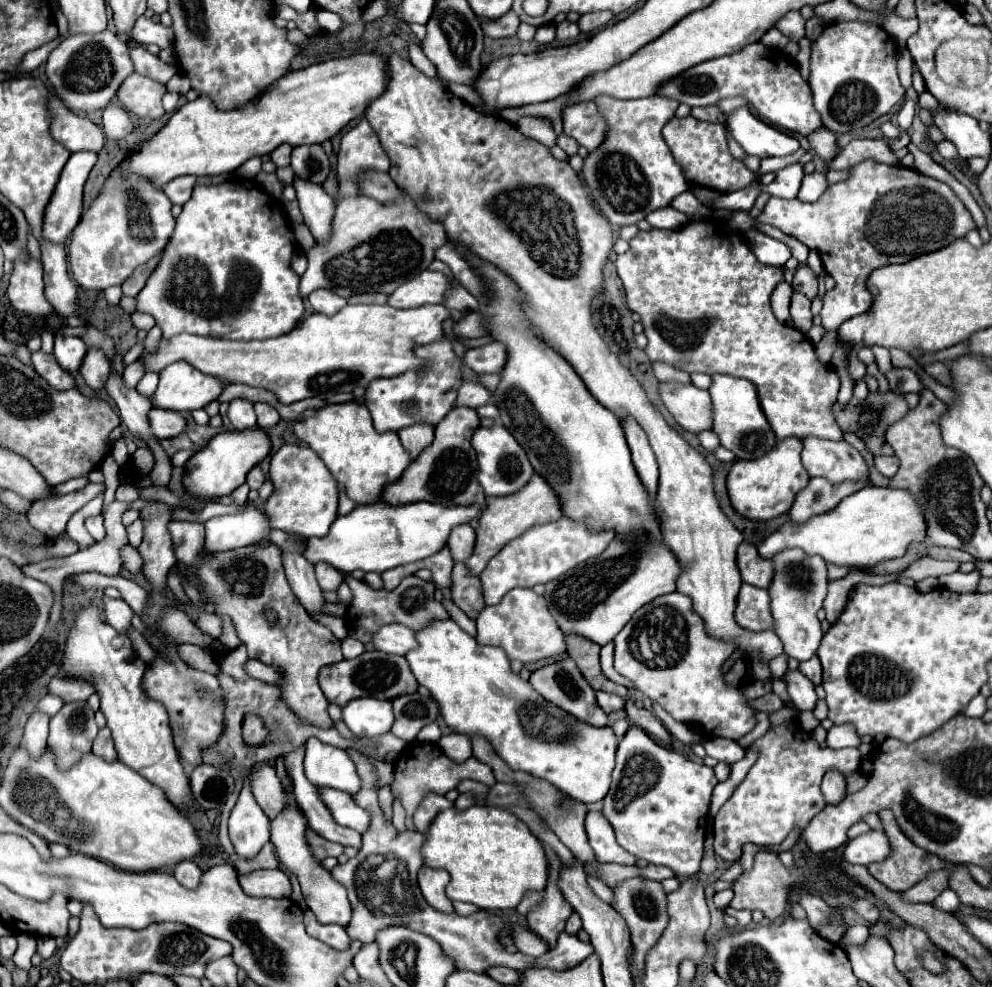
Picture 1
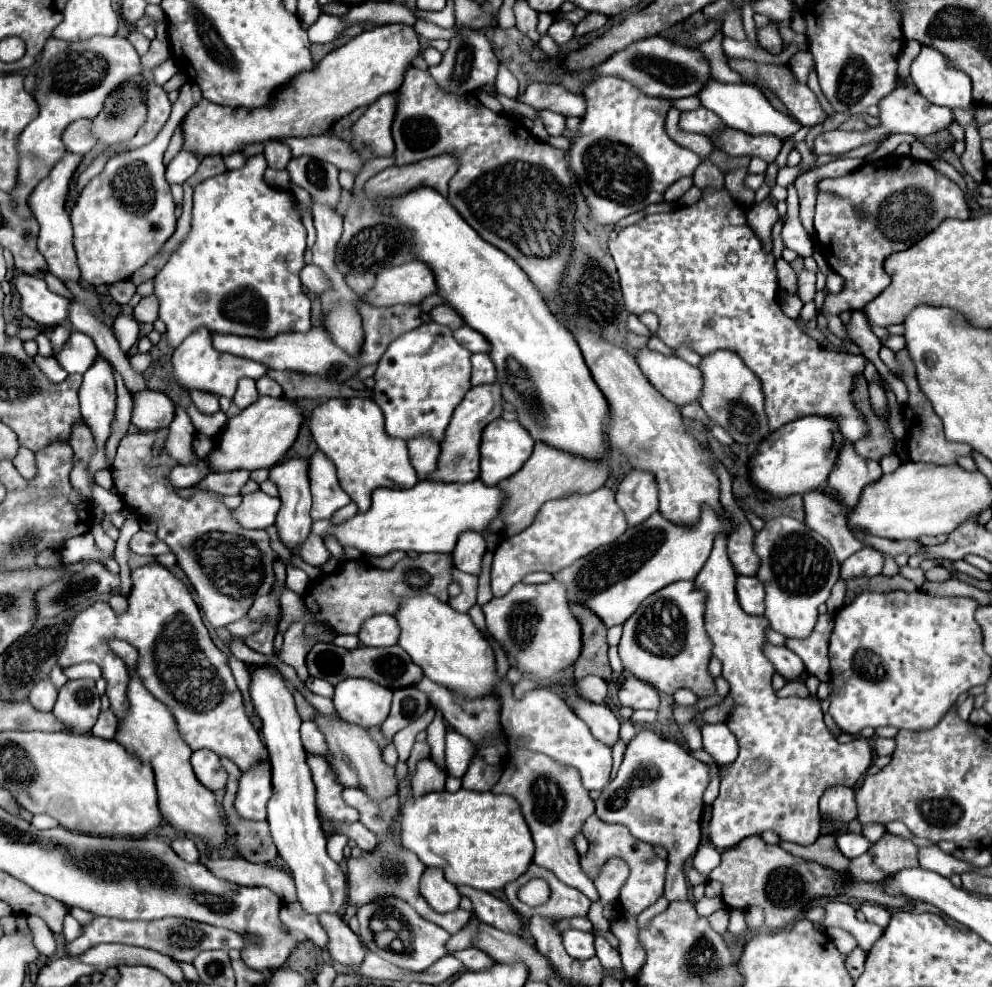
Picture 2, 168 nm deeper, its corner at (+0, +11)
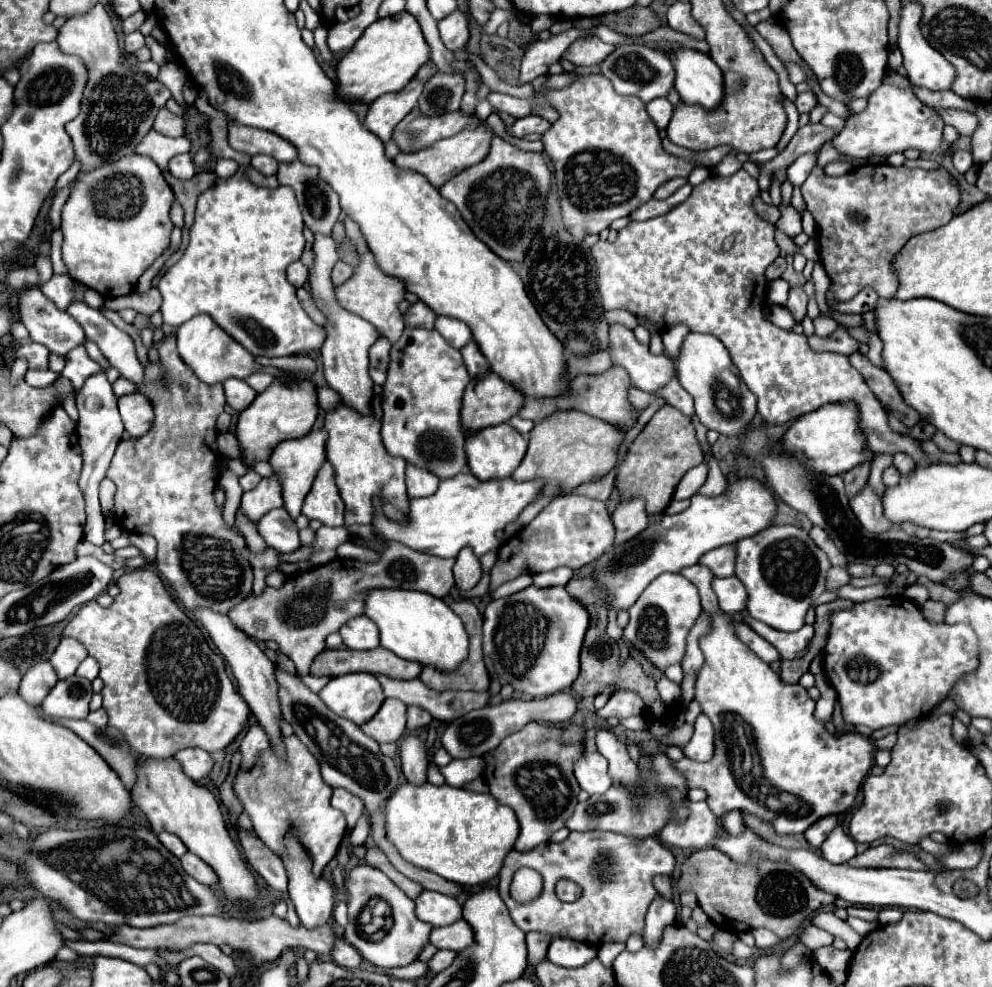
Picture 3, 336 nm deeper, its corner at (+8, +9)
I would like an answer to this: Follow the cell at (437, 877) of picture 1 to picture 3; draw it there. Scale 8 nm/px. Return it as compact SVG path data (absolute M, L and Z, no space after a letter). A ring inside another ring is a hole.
M423 890L415 898L415 906L417 906L417 918L433 926L449 926L457 918L461 918L461 906L457 904L457 900L441 892Z

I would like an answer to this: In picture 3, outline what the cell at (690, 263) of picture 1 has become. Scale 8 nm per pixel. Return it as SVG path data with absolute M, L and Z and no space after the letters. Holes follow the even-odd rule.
M741 168L733 176L707 178L693 188L691 196L683 204L675 206L665 216L645 222L629 222L619 230L615 242L599 240L591 248L591 254L597 262L597 284L603 308L623 308L633 316L651 322L659 332L665 332L677 324L685 324L691 332L719 338L729 350L733 364L739 368L743 382L757 396L757 412L769 426L785 424L825 404L853 402L859 414L859 430L865 434L869 450L893 454L907 452L917 464L923 466L923 452L917 442L911 436L897 434L887 426L885 408L881 408L881 402L877 402L875 394L869 390L869 386L865 386L861 374L853 370L847 356L835 352L813 352L803 334L777 328L765 318L765 270L777 258L779 246L775 242L775 226L761 220L753 210L753 198L757 194L757 180Z

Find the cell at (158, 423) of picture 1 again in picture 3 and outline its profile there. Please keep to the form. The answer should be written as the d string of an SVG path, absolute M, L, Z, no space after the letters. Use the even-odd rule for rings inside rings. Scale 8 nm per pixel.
M141 392L121 396L119 398L119 412L121 412L121 418L123 418L125 430L133 438L143 436L151 428L153 408L151 408L151 402Z

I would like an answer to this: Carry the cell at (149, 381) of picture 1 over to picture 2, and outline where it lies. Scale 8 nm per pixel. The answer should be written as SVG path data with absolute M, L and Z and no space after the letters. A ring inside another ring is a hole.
M263 154L249 156L243 168L231 170L231 172L223 172L219 176L213 176L213 178L207 178L205 182L201 182L195 188L191 232L181 242L181 246L173 252L173 256L169 258L165 268L155 276L155 294L157 294L159 304L161 304L159 306L159 318L167 326L167 338L169 338L169 346L171 348L179 346L199 326L207 326L211 332L219 332L219 334L235 334L235 336L249 336L249 338L273 338L273 336L281 334L281 332L307 332L311 328L311 300L303 292L301 282L299 282L299 272L305 266L303 254L305 254L305 248L307 248L307 244L305 244L307 230L305 230L305 226L301 222L301 214L299 214L297 200L295 200L293 192L267 186L265 180L263 180L265 170L267 170L267 160L265 160Z

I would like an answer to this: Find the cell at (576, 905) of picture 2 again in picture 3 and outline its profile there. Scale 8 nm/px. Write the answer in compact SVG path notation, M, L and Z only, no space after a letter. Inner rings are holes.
M571 832L561 844L543 844L531 852L511 850L499 872L499 894L509 908L513 922L523 930L541 930L561 938L573 938L589 944L625 942L629 934L643 932L645 914L655 898L653 876L671 874L675 868L673 854L657 838L629 838L615 832ZM529 866L543 876L543 892L529 904L519 904L509 896L509 884L515 870ZM569 878L583 888L579 900L567 904L555 894L555 882Z

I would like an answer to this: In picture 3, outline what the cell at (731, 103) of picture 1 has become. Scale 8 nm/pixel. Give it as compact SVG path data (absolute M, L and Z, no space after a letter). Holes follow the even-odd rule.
M675 2L669 8L669 26L677 32L683 32L695 40L705 40L705 30L695 22L691 16L691 4L689 2Z

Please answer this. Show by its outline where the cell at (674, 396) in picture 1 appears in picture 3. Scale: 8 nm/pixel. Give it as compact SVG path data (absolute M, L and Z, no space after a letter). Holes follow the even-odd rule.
M621 324L609 328L609 346L613 362L623 366L629 372L633 386L643 392L659 392L677 374L675 362L671 358L663 354L653 356L649 346L637 342L633 332Z

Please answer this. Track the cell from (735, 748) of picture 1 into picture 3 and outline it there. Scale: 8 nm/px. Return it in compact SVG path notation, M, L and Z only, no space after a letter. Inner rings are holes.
M705 714L695 720L695 734L683 748L683 754L697 762L709 762L715 750L715 730Z

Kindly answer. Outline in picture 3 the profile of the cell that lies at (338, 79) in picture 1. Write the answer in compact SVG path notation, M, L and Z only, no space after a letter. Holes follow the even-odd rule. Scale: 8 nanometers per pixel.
M403 12L395 18L379 18L363 36L355 42L355 46L337 62L337 88L335 94L347 102L371 104L375 98L387 92L399 92L417 70L429 60L429 46L421 34L417 20Z

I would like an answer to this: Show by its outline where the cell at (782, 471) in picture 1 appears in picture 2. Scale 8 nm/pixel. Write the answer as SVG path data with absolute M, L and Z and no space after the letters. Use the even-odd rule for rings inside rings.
M805 416L789 422L775 430L767 440L763 440L749 462L751 480L761 488L779 498L791 494L805 494L827 482L827 476L835 468L837 454L845 444L843 434L835 420L827 416Z

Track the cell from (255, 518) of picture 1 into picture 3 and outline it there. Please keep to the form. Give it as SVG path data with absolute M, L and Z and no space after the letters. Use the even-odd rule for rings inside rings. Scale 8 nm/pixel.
M277 476L263 478L257 488L245 492L241 498L241 510L251 522L257 522L257 518L265 516L269 510L279 506L283 506L283 498Z

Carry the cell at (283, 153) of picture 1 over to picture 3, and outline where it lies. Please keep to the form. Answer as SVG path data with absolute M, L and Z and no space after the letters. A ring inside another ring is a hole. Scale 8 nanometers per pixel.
M257 154L257 156L251 158L251 166L253 166L255 170L259 170L261 174L271 176L271 174L277 174L277 166L279 166L279 162L277 162L275 158L265 156L265 154Z

